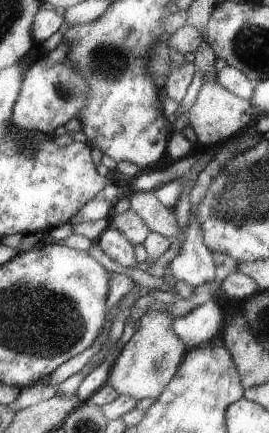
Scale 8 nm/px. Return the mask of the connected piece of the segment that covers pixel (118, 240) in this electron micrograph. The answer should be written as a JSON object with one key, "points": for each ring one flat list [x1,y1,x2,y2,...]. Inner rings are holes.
{"points":[[110,225,97,241,102,251,113,261,125,267,135,267,134,243,117,228]]}

